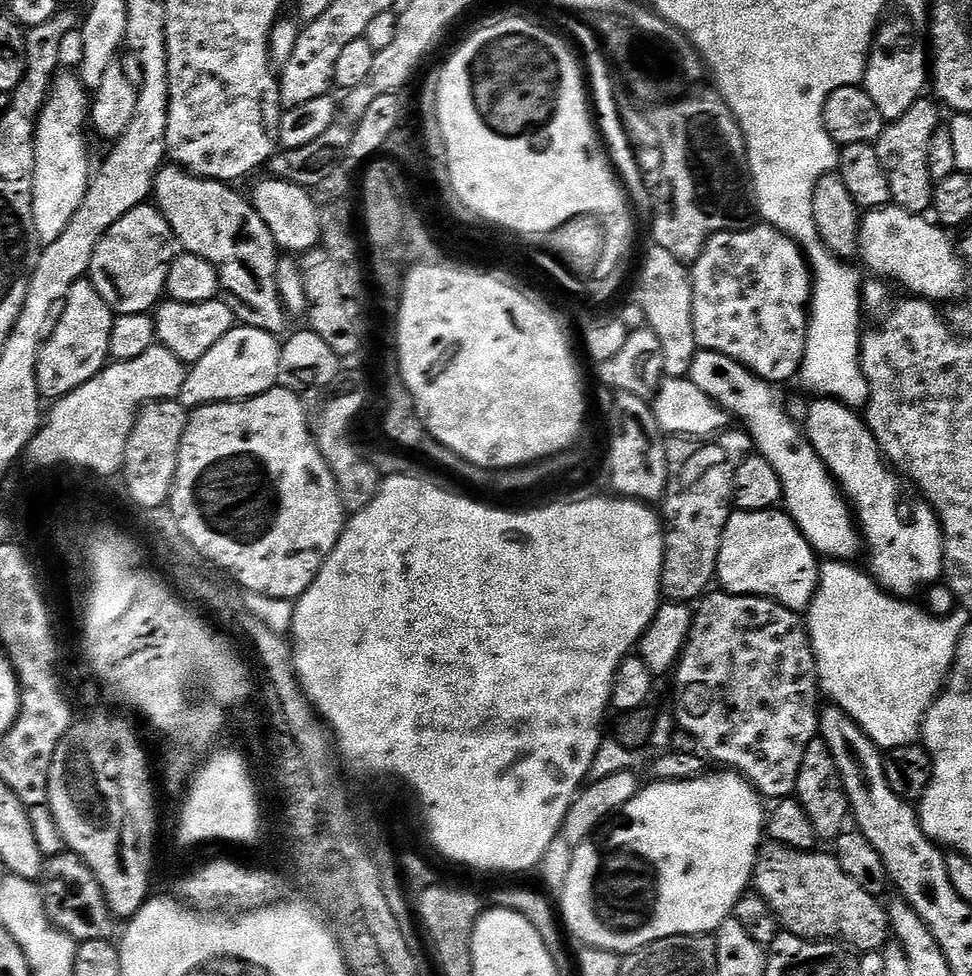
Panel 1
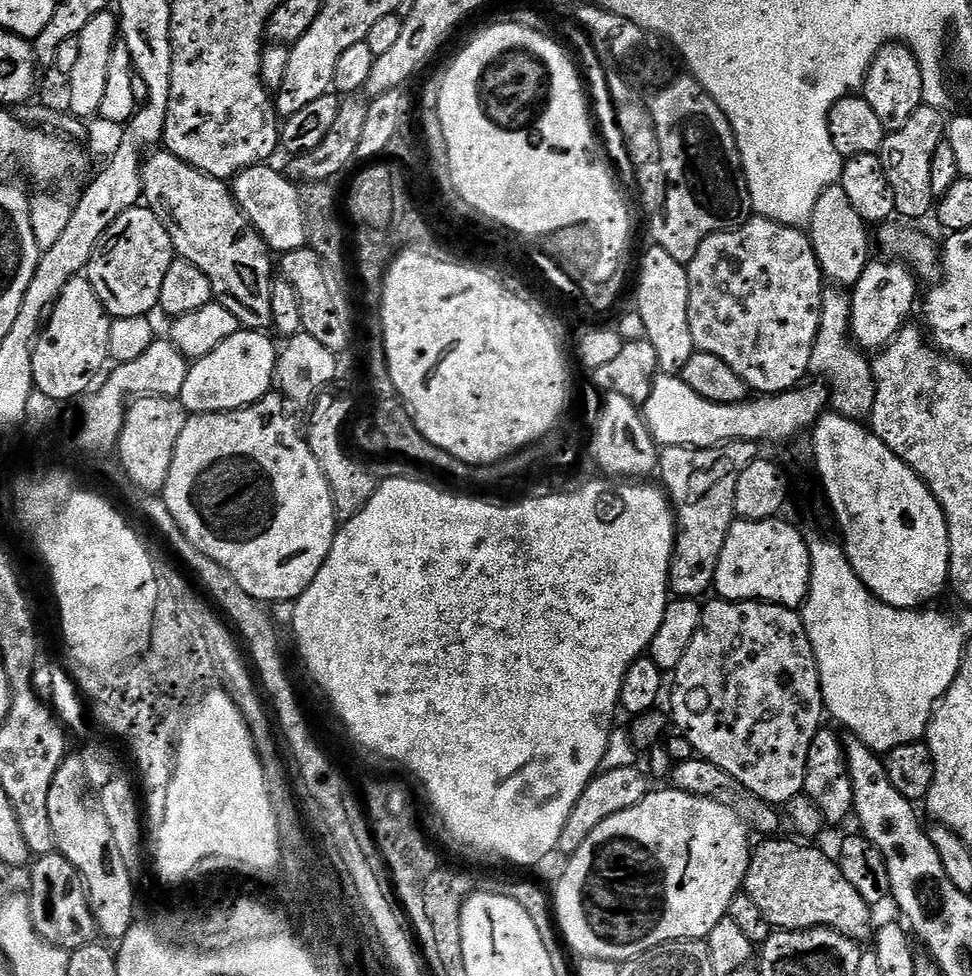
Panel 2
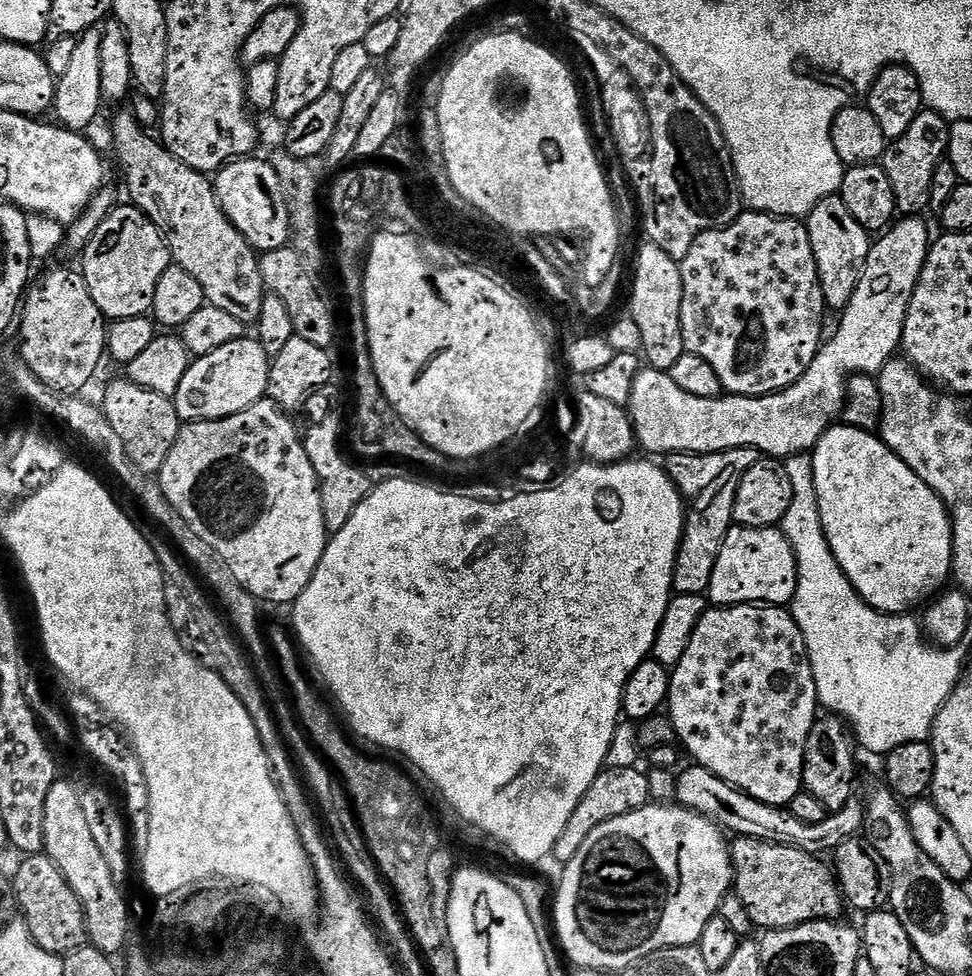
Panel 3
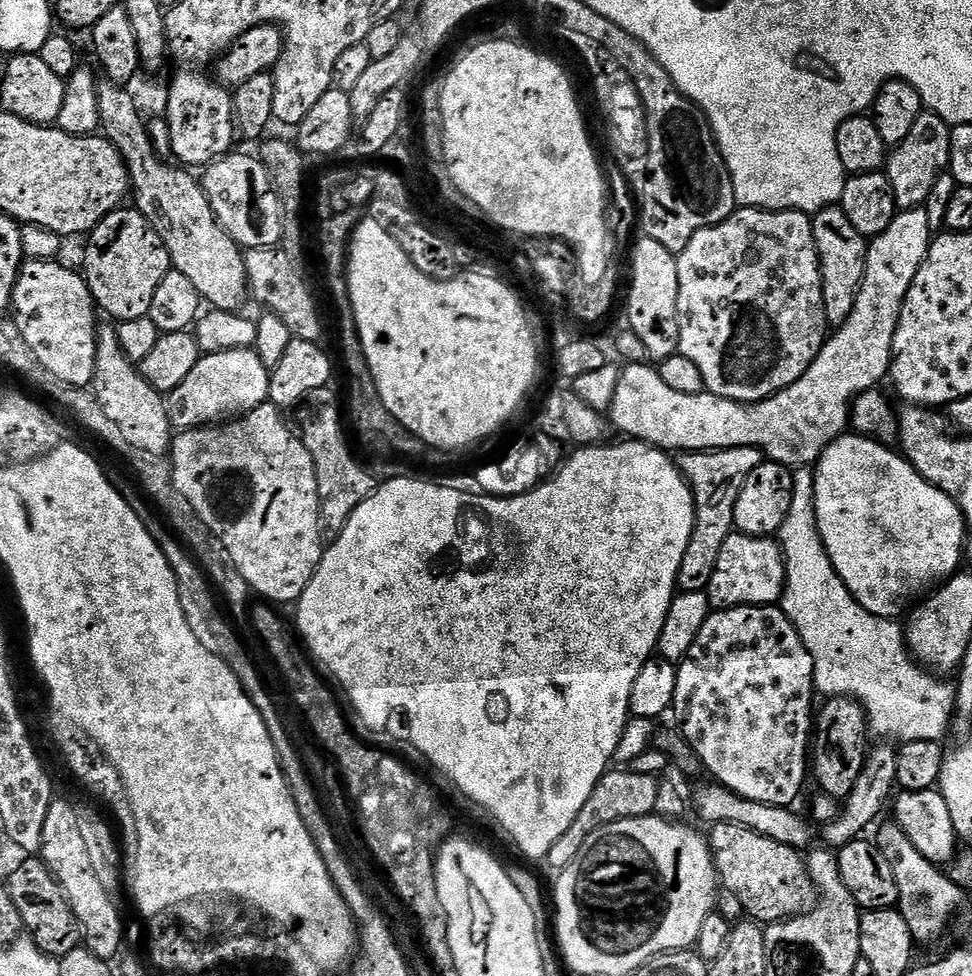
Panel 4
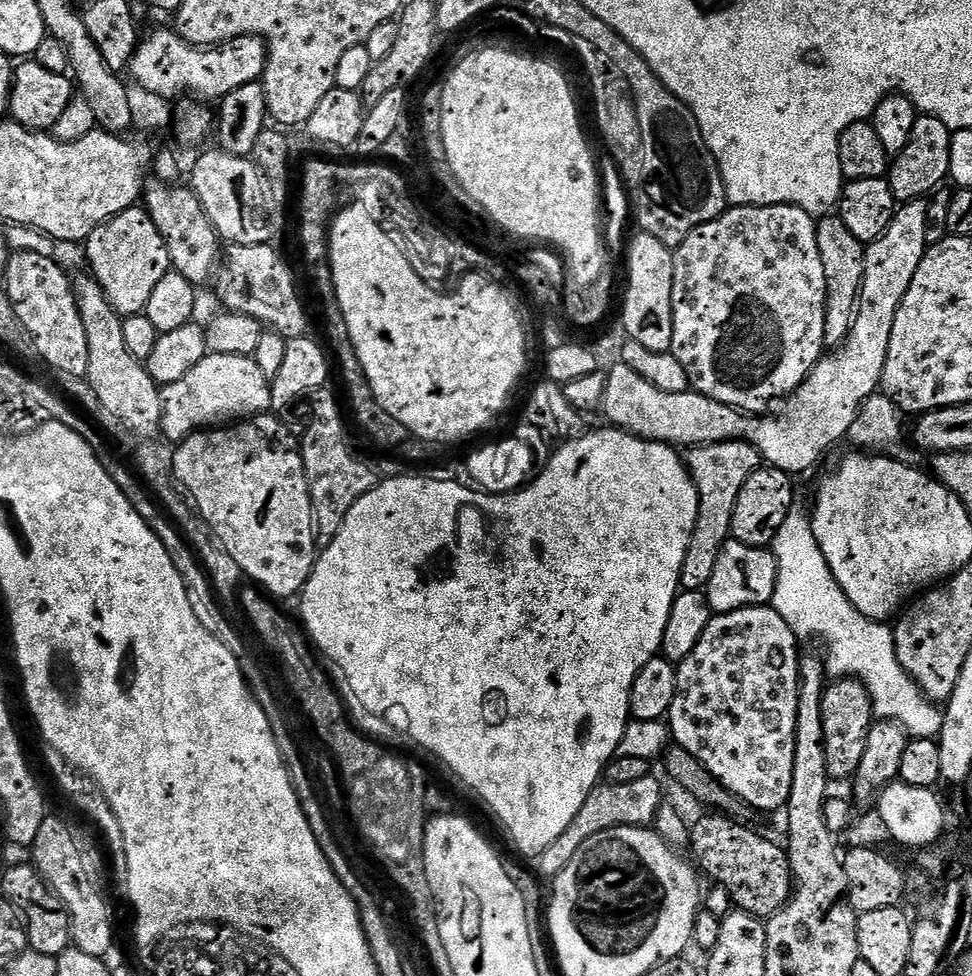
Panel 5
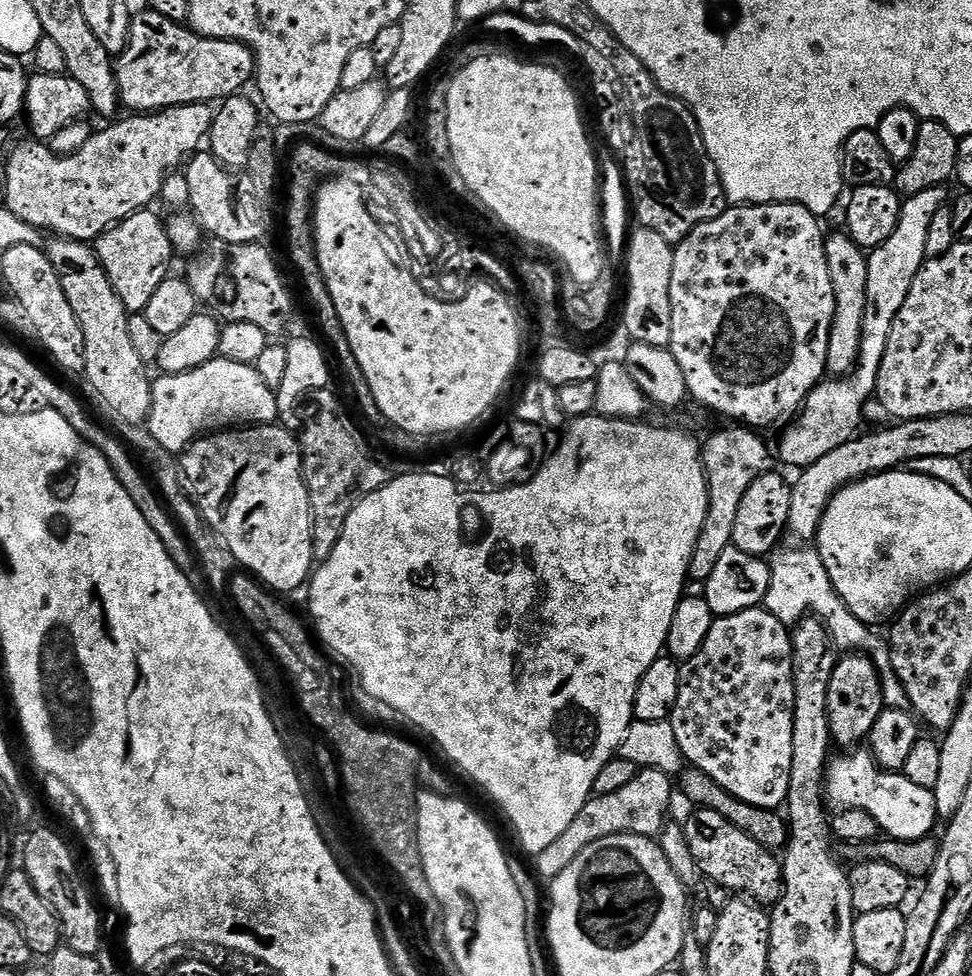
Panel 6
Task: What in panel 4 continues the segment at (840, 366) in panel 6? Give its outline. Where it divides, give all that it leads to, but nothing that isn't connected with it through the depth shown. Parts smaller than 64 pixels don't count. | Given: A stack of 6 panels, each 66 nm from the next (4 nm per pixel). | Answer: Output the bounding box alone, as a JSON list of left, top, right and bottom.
[812,206,869,329]

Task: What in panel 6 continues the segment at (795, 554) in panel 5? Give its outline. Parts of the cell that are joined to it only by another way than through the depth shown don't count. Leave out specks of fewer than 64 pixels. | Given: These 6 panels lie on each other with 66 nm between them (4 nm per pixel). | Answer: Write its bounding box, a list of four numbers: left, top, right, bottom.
[763,546,908,708]

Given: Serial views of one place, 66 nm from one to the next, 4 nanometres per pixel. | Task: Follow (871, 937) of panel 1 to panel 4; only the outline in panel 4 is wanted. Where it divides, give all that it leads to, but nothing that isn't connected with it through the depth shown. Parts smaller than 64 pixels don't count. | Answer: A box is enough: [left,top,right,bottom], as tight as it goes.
[706,824,814,926]

